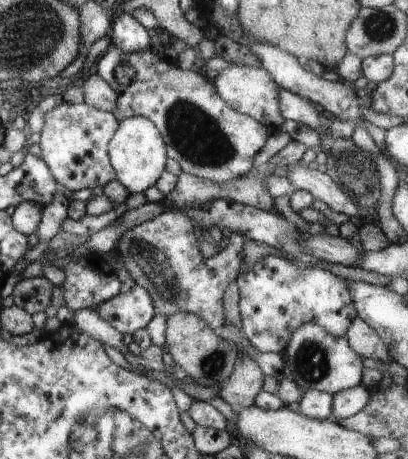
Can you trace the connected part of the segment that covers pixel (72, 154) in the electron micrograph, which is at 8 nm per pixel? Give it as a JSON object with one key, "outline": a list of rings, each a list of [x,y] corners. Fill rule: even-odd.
{"outline":[[[63,102],[45,113],[45,125],[41,130],[40,157],[48,165],[58,185],[70,192],[81,188],[105,187],[116,179],[109,159],[108,143],[119,122],[112,111],[101,111],[86,103]]]}

